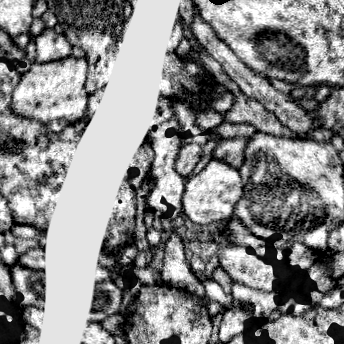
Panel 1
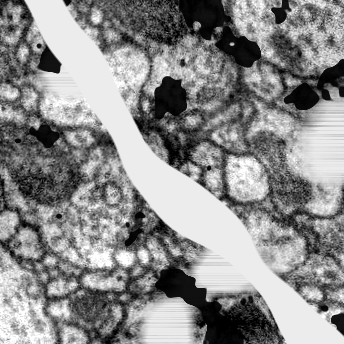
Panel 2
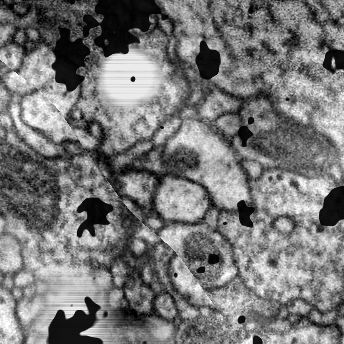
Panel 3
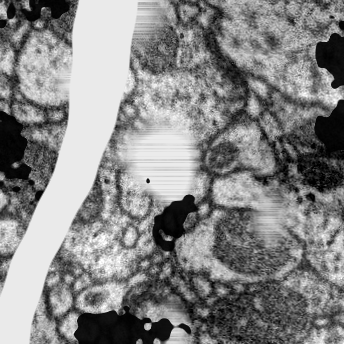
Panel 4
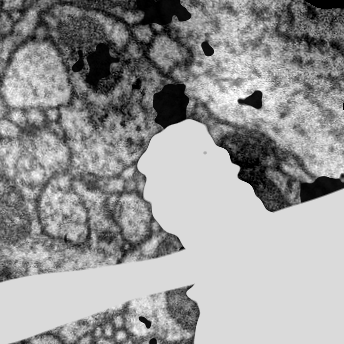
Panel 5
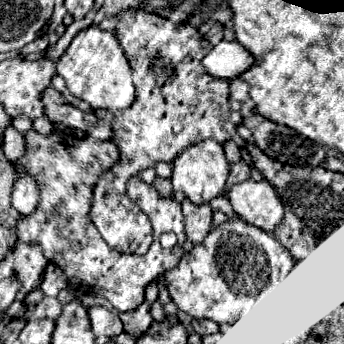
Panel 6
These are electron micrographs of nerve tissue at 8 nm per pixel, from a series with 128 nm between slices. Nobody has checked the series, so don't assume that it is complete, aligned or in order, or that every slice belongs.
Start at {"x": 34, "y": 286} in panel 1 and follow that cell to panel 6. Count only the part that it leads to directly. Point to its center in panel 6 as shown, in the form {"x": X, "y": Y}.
{"x": 106, "y": 325}

